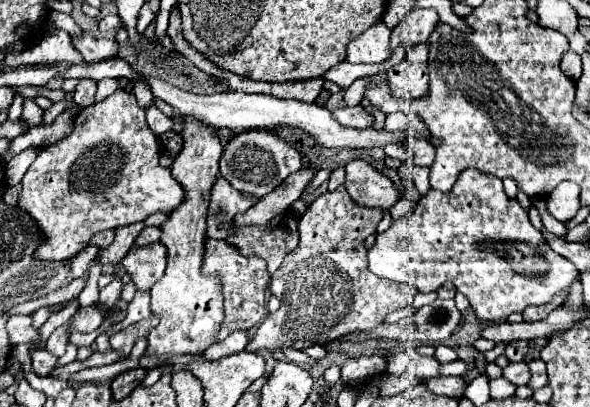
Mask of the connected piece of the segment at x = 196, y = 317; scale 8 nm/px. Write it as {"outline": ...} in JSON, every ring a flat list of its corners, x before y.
{"outline":[[186,121,182,131,184,147,174,159,170,171,172,177,186,189,186,201,168,215,162,223,160,243,168,249,168,267,160,281,152,287,152,315,158,317,158,325,148,335,146,355,162,359,164,355,202,355,212,343,218,341,222,325,222,293,216,277,200,275,202,245,206,237,206,215,210,205,210,189,218,177,218,161,222,157,222,143,212,129,204,123]]}

